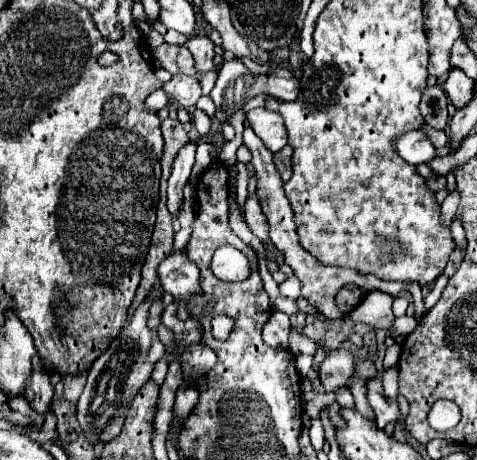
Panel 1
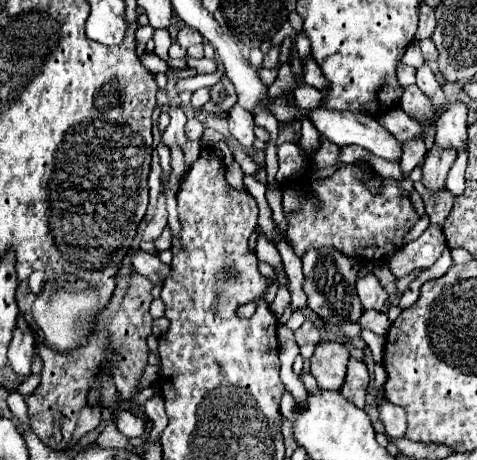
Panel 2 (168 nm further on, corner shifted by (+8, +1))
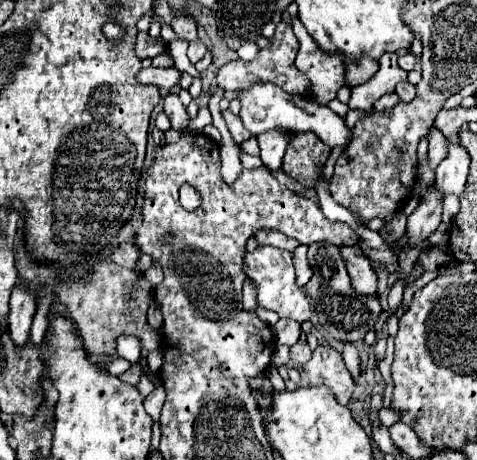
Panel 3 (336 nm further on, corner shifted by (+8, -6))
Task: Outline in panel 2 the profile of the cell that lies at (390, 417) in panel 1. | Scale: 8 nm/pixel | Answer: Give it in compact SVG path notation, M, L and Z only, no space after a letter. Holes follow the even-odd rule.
M382 398L382 402L378 404L378 412L380 412L380 420L384 422L386 434L394 440L402 438L404 432L406 432L406 412L404 412L404 408Z

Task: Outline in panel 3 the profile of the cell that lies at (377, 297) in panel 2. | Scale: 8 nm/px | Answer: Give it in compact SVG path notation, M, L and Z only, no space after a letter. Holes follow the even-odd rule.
M358 245L342 247L340 253L344 255L344 263L348 263L348 275L352 279L352 287L360 295L376 293L376 273L370 267L370 259L362 253Z

